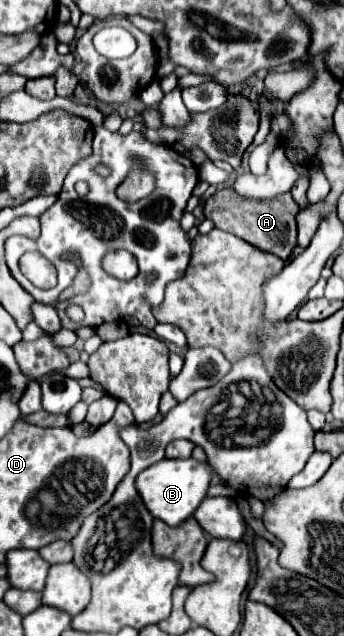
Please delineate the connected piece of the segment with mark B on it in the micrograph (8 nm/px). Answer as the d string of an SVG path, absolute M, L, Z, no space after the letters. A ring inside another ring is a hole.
M163 459L141 471L135 479L135 487L139 491L139 497L143 499L145 507L155 519L165 521L167 525L181 525L185 519L193 515L193 511L199 507L199 503L207 497L211 481L211 469L205 463L199 463L195 459Z

